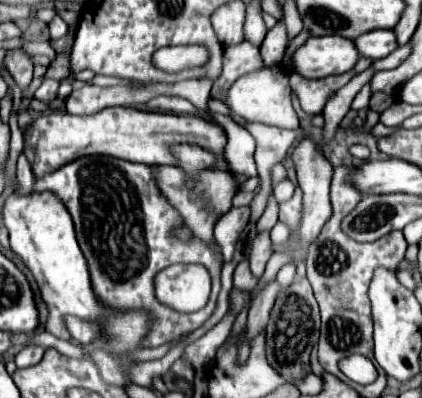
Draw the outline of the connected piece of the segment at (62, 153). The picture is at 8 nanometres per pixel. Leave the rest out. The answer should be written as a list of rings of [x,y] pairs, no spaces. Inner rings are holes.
[[[114,106],[106,108],[94,116],[72,116],[68,112],[50,112],[42,114],[30,124],[28,142],[24,142],[24,156],[32,166],[32,174],[40,180],[44,174],[58,170],[66,162],[74,162],[82,156],[114,156],[120,160],[140,162],[140,164],[170,164],[174,160],[168,156],[168,144],[174,142],[190,142],[202,144],[204,148],[212,150],[218,156],[216,170],[226,170],[224,162],[224,146],[226,146],[226,132],[214,124],[206,122],[196,116],[182,116],[182,114],[162,114],[162,112],[146,112],[130,106]]]

